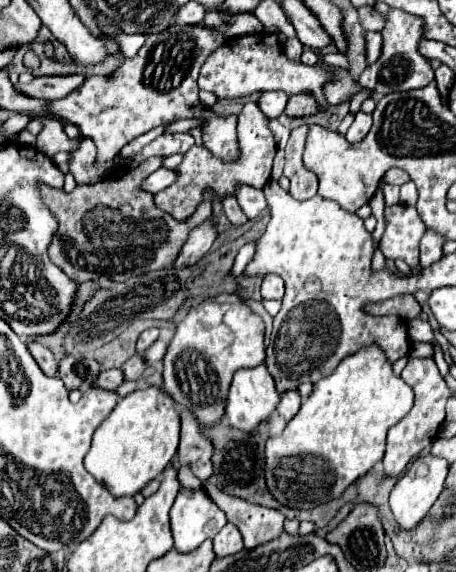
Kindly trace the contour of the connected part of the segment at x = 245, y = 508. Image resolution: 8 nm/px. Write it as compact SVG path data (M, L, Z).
M205 481L203 489L211 497L211 501L225 511L227 519L241 531L245 539L245 549L255 549L269 539L275 539L283 531L285 515L277 509L269 509L263 505L253 505L243 499L225 495L219 487Z

